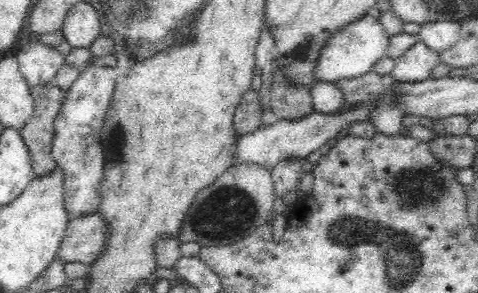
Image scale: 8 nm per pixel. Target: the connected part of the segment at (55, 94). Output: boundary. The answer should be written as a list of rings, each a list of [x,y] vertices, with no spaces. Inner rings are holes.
[[[52,83],[30,90],[34,101],[31,117],[20,129],[21,138],[29,150],[34,178],[45,177],[57,168],[52,156],[54,121],[66,98],[65,91]]]

